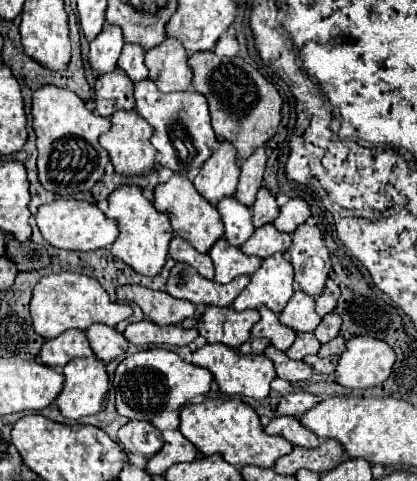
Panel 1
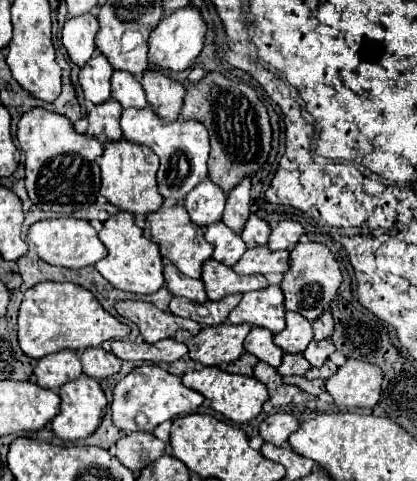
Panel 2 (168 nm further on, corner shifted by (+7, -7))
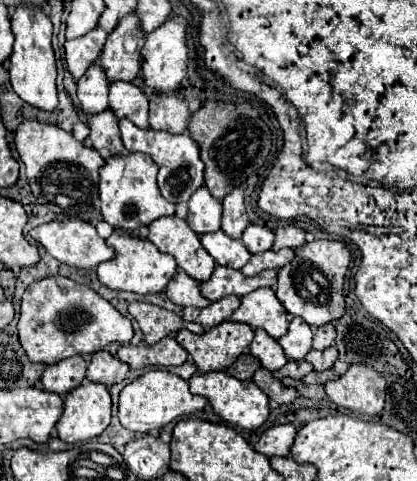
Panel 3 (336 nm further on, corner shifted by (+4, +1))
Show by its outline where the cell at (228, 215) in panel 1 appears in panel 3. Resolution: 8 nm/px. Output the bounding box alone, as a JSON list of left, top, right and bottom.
[200,230,252,270]

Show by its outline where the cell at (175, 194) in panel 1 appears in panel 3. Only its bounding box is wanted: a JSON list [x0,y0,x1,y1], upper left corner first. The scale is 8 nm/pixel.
[148,216,216,282]

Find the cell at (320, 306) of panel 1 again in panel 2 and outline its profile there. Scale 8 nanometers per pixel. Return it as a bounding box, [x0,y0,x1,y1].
[313,310,333,340]

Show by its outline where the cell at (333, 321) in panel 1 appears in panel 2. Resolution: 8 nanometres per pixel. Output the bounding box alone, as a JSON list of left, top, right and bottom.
[303,338,335,366]

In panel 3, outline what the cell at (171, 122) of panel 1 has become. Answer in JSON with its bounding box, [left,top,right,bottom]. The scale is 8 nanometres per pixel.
[120,120,204,202]

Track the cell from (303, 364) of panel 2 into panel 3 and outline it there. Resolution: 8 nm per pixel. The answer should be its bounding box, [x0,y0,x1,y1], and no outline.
[274,360,312,380]

